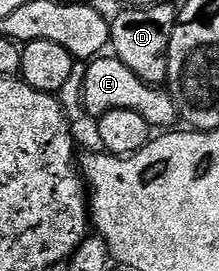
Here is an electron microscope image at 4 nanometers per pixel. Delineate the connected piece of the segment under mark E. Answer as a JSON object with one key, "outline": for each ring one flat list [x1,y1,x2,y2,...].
{"outline":[[97,56,85,66,88,67,85,68,84,79,80,82,80,102,92,120,99,120,111,110,129,110,138,112,138,116,142,116,142,120,146,120,153,128,172,128,175,127,172,125,177,125,176,106,172,103,167,89,150,86,138,76,134,76,134,72,130,72,130,68,122,64,122,60,114,56]]}

